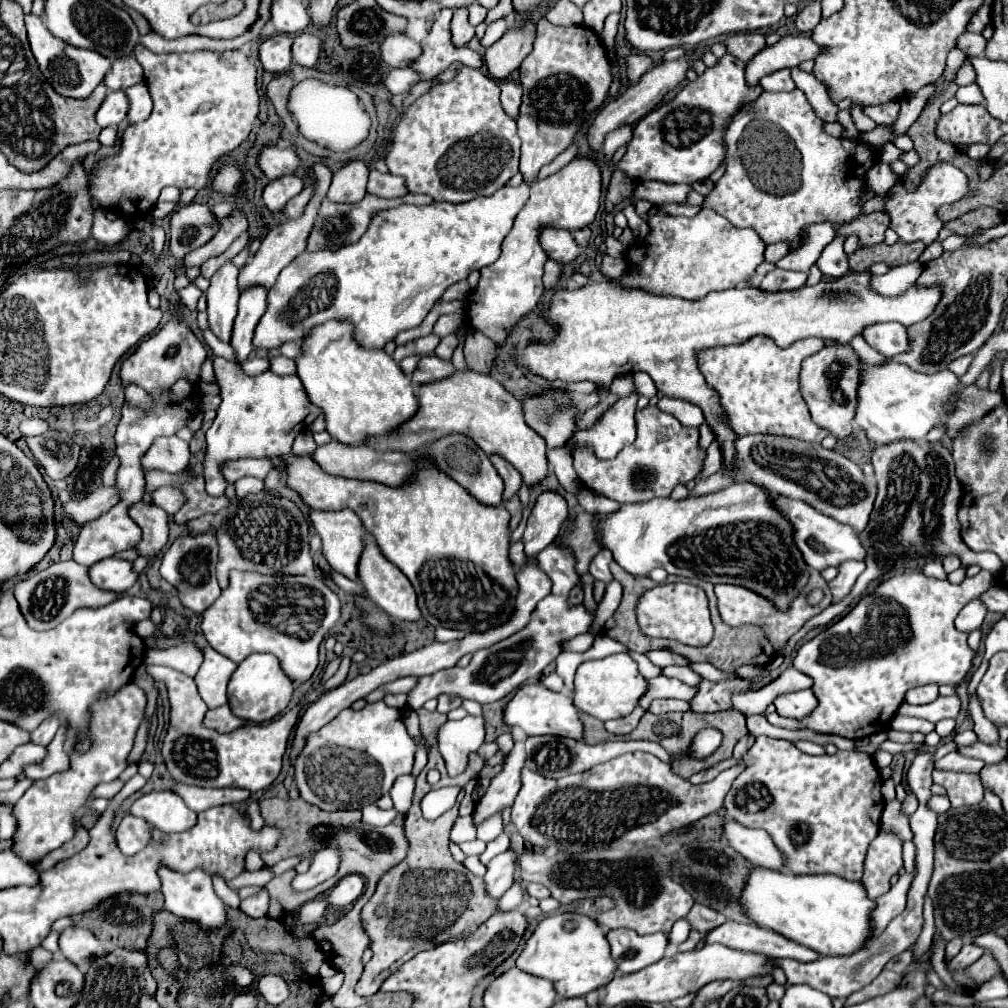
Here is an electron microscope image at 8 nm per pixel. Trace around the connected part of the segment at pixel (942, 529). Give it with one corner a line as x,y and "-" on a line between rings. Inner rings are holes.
897,440
891,444
883,444
871,452
871,464
877,478
877,500
867,524
867,532
857,534
863,548
867,548
867,568
857,578
853,590
841,602
835,602
821,614
813,616
795,636
791,636
785,648
785,656
791,656
793,648
797,646
797,642
801,642
801,638
805,638
805,634
831,624
837,616
845,614
847,608
857,602
873,582
879,582
889,574
921,570
925,562
943,560
947,556
957,556
961,564
977,564
993,576
999,574
1001,566
995,554
977,554
969,550
959,536
957,510
961,504
963,486
955,476
953,456
943,446
943,442

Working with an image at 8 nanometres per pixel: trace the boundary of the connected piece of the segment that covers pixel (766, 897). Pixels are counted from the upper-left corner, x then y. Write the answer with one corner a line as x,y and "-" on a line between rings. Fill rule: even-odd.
759,866
751,868
743,892
739,896
739,908
747,918
751,918
751,922
755,922
761,928
779,932
781,936
801,946
807,946
823,956
845,956
857,952
869,938
869,914
873,906
875,904
867,898
861,882
849,882
831,874
787,874

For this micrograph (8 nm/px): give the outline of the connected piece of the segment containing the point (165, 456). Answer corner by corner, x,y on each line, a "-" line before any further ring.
177,436
159,438
155,444
147,450
147,454
141,460
143,472
159,470
169,474
179,474
189,466
189,444

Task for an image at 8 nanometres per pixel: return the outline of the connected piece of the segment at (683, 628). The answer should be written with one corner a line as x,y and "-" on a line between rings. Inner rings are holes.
675,582
675,584
659,584
651,590
647,590
639,604
636,607
637,621
639,627
645,636
651,638
663,638
667,636
669,640
677,640
681,644
689,644
689,646
703,647
707,646
713,638
713,624
709,618
709,608
707,608
707,596
703,592
703,588
693,586
693,584
685,584
685,582
-
681,608
683,614
679,618
675,618
671,612
-
671,624
675,626
675,634
669,634

